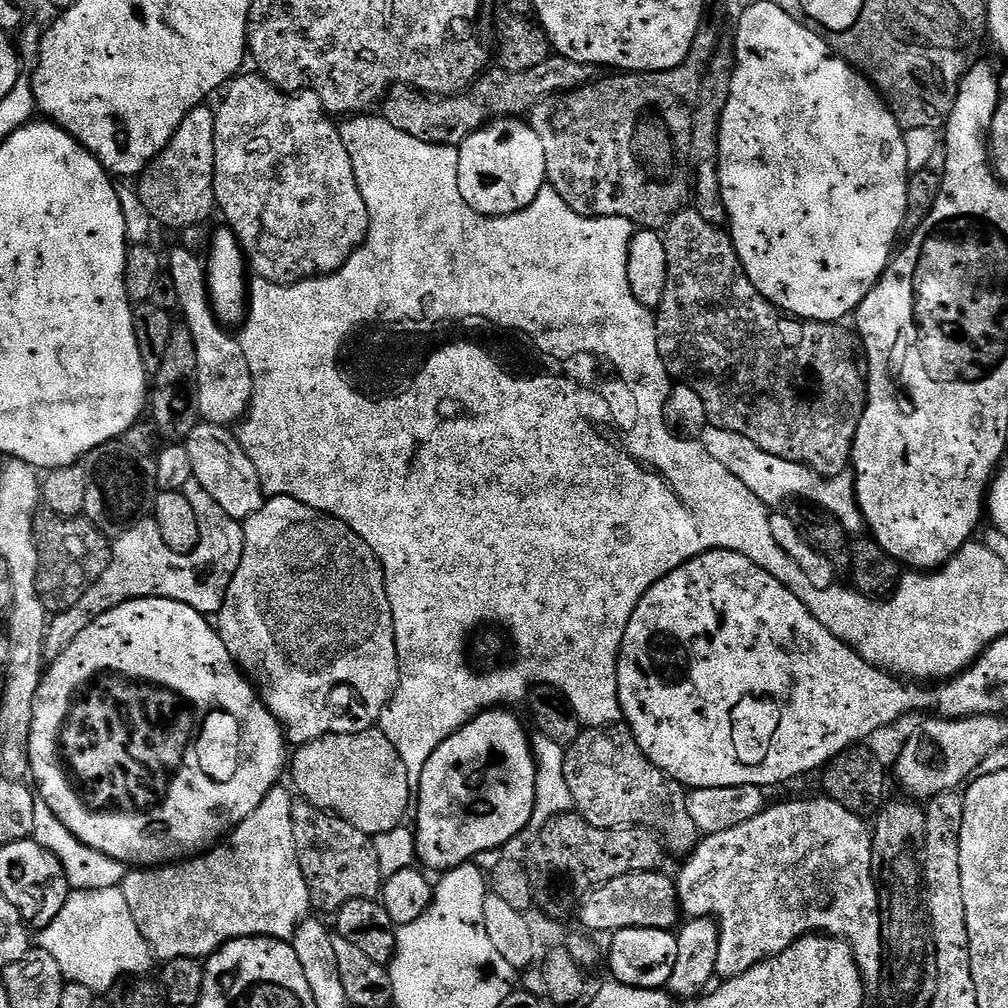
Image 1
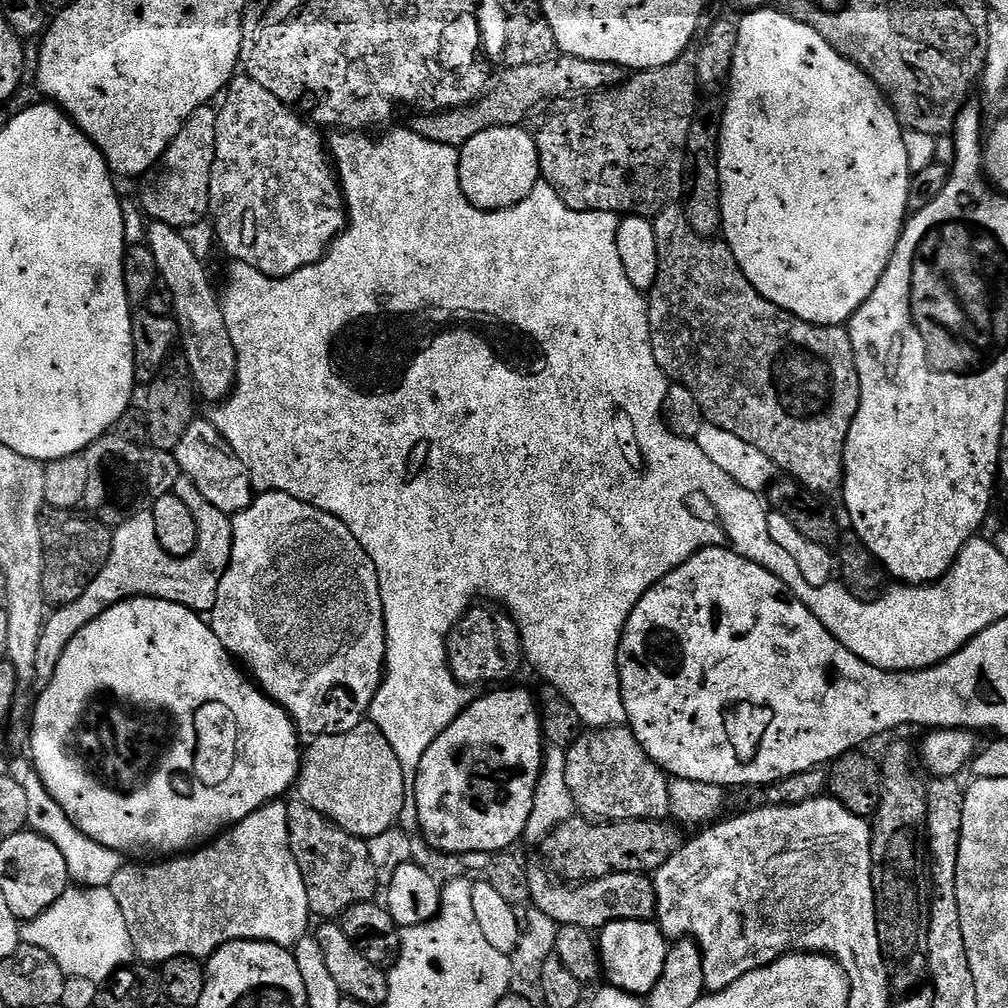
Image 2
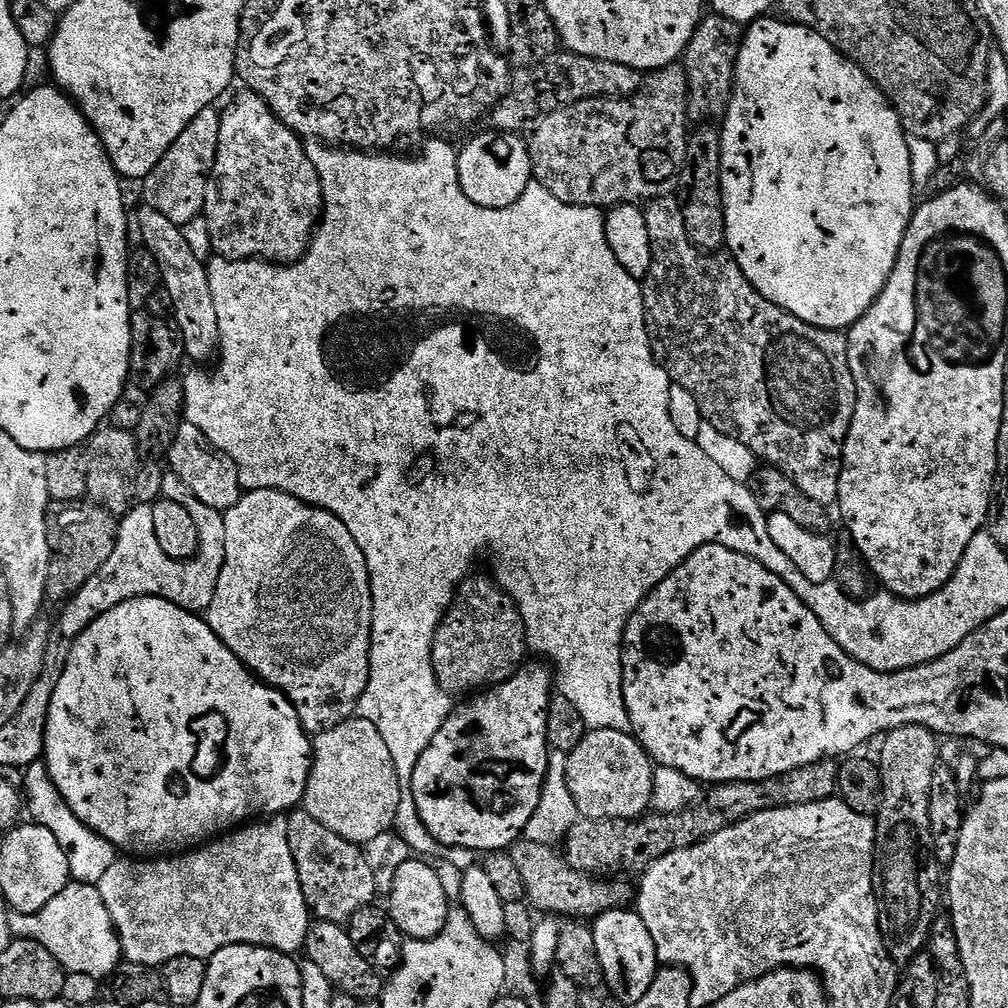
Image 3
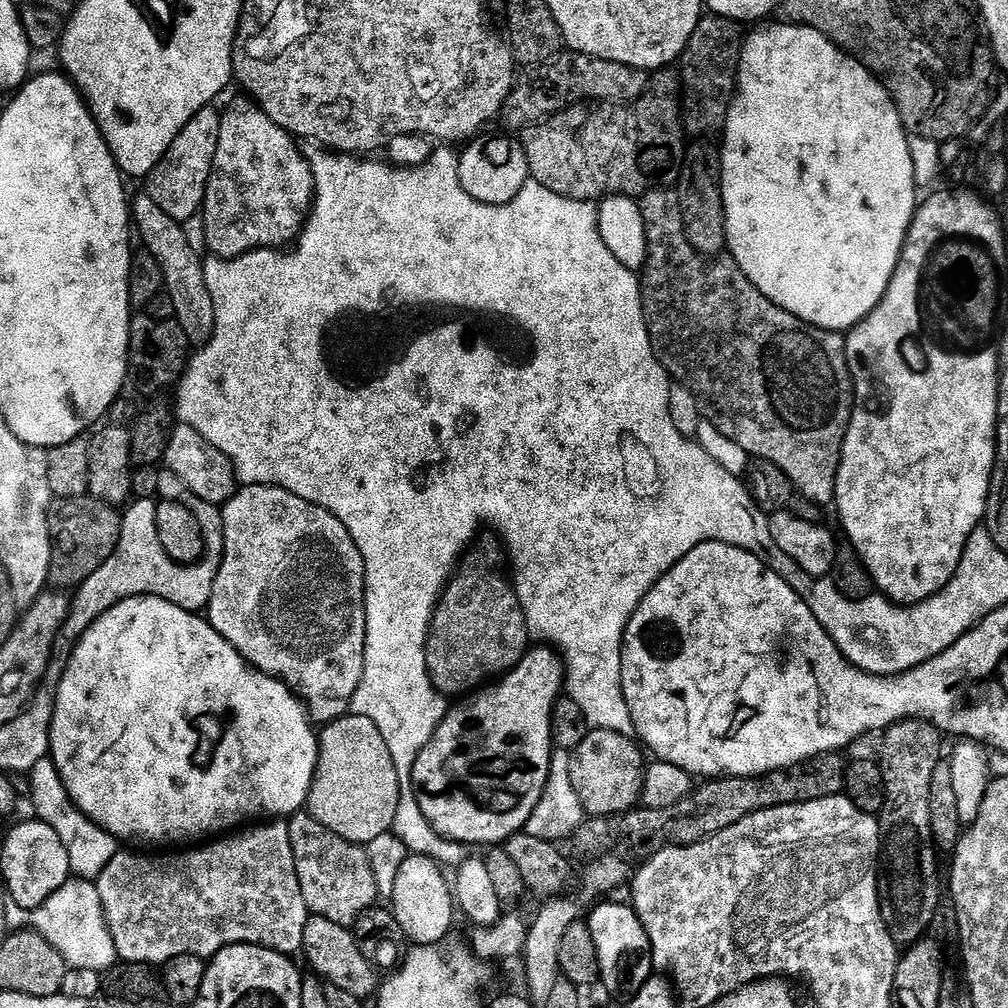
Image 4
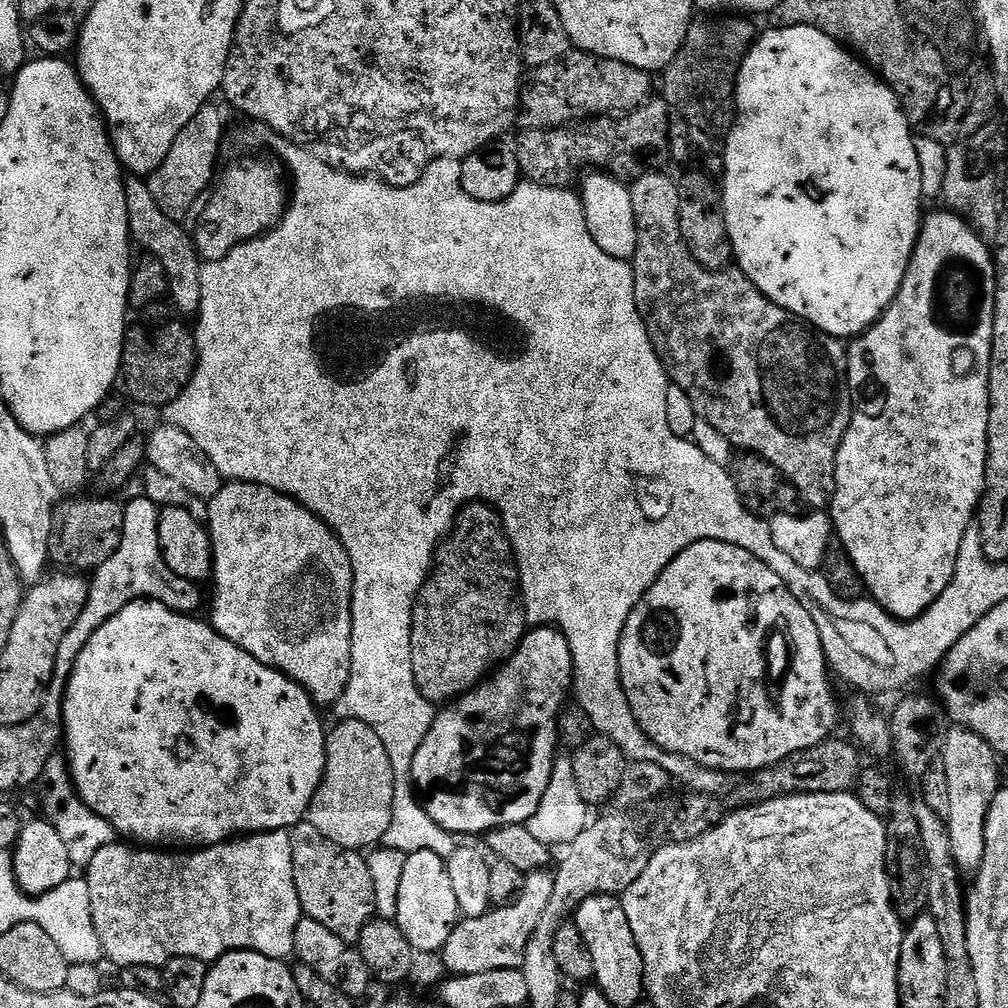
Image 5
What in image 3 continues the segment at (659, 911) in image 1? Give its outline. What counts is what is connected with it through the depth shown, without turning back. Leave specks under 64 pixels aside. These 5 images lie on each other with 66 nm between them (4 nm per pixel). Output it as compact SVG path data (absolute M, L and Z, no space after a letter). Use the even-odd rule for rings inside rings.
M521 838L512 845L510 851L522 874L527 899L532 899L533 906L541 908L544 914L595 918L615 908L628 908L633 903L634 888L624 881L627 879L593 878L591 875L581 874L576 868L571 868L567 859L551 844Z

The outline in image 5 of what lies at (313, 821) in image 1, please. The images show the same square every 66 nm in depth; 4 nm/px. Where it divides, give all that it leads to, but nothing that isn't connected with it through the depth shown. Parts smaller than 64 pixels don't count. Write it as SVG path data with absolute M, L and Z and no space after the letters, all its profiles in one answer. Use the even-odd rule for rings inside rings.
M301 822L293 826L290 831L292 833L290 846L294 850L294 886L298 886L301 913L307 919L322 922L326 930L334 930L338 938L349 942L359 941L360 931L377 915L374 880L370 876L365 857L359 851L330 842L330 838L318 834L316 827L310 823Z

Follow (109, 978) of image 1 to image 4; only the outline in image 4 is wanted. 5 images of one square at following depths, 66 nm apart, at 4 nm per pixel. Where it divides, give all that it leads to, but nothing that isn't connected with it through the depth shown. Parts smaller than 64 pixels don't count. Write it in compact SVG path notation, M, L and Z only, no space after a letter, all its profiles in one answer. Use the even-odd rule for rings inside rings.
M70 878L40 908L31 909L31 927L48 939L62 954L69 969L94 970L104 974L117 963L118 957L114 940L108 933L108 923L98 898L95 883L90 880Z

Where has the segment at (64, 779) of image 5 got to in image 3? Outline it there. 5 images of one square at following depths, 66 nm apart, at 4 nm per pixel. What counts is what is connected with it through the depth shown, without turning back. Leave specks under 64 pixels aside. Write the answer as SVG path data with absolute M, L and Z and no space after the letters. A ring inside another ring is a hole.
M47 763L31 764L24 773L22 788L26 793L27 811L28 808L32 811L31 819L46 830L50 830L50 834L54 834L54 838L58 838L58 842L70 862L72 880L78 884L99 886L106 875L106 870L110 870L110 866L114 866L114 862L118 859L118 849L106 838L102 838L97 832L90 830L90 826L82 823L78 814L74 814L74 810L70 810L66 798L62 798L59 786L53 782L52 775L48 772Z

